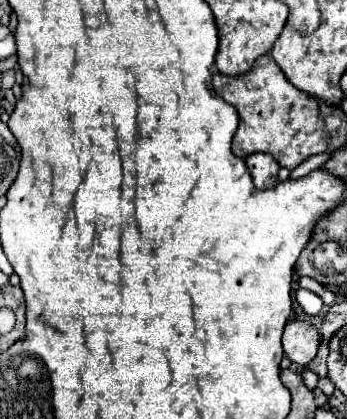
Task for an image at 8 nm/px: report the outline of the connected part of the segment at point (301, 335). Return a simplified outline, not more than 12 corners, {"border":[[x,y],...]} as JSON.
{"border":[[292,319],[282,337],[284,355],[302,367],[316,357],[320,335]]}

